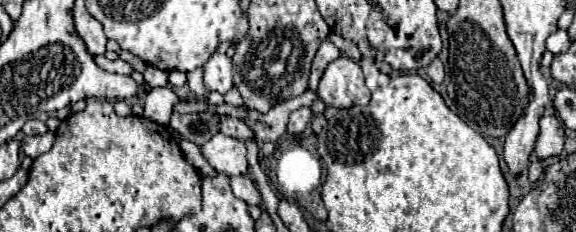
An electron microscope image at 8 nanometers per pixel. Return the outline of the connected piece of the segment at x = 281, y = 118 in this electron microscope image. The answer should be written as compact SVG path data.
M305 91L303 95L277 103L271 107L269 113L259 113L259 111L251 111L247 125L249 129L255 133L257 139L263 141L277 141L281 135L285 135L285 127L287 127L287 119L291 115L291 111L299 109L299 107L307 107L317 99L315 91Z

